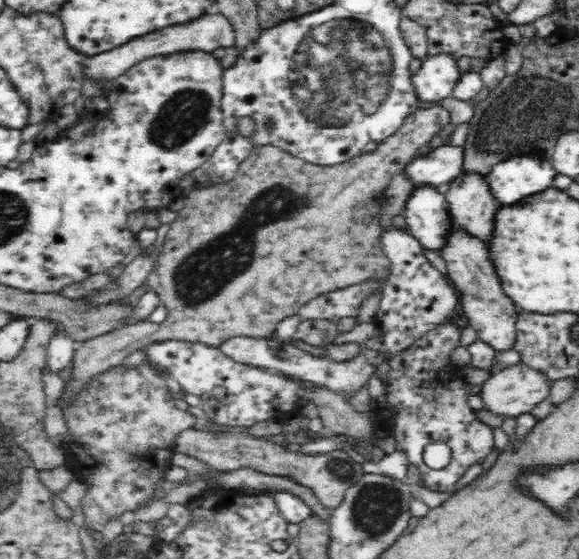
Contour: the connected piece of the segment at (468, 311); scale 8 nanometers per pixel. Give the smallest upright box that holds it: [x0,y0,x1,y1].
[441,229,520,354]

